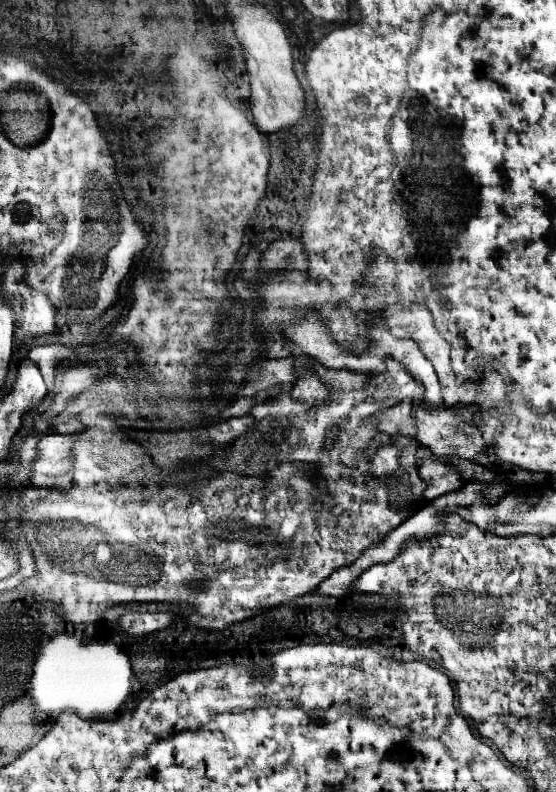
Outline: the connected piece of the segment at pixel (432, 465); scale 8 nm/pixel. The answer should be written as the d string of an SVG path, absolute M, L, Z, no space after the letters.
M431 456L431 460L425 458L419 466L419 476L427 482L427 487L423 492L426 500L432 501L436 497L452 491L450 476L453 474L455 474L455 470L447 462L441 462L435 456Z

